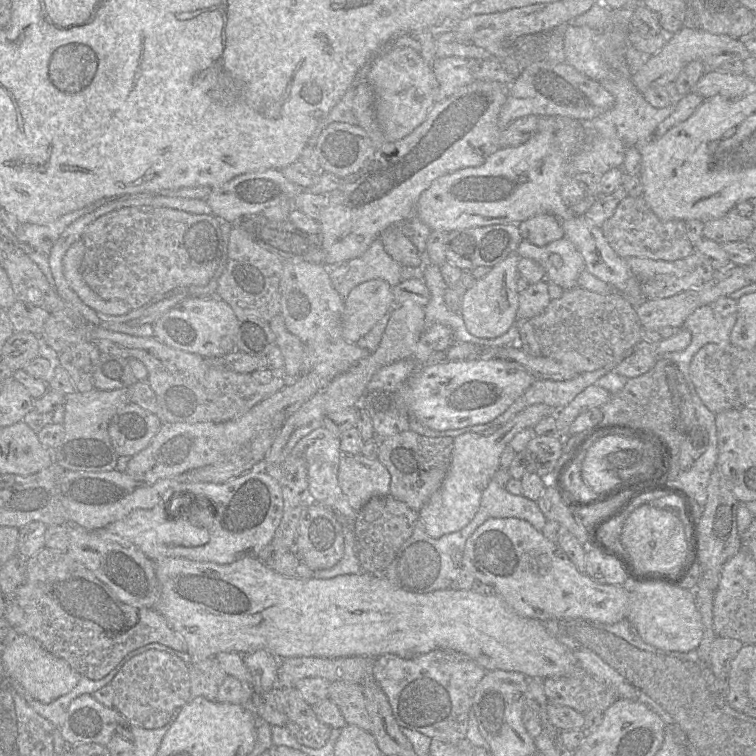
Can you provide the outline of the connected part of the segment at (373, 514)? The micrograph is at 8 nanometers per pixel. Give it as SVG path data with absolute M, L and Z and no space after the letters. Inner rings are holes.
M390 494L371 498L353 522L356 552L362 572L381 574L392 561L398 548L411 536L418 513Z

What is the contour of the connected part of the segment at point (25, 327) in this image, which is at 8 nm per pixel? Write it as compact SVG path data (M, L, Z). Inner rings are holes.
M16 301L7 309L7 314L15 332L28 332L35 335L40 335L50 316L46 310L21 301Z

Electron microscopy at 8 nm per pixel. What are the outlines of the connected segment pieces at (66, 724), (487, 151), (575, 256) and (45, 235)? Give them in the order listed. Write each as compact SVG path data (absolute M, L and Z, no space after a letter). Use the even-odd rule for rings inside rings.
M83 694L69 704L59 735L69 746L96 743L106 746L115 734L117 710L99 703L92 694Z
M475 79L447 98L435 102L425 121L409 135L394 142L386 142L376 149L372 158L359 171L341 178L341 184L327 195L327 205L318 221L326 266L330 268L362 255L386 228L410 220L415 214L420 195L435 179L465 167L480 166L500 149L501 129L498 117L507 99L508 90L509 85Z
M566 237L545 246L522 240L517 253L521 258L536 261L545 271L544 280L553 282L564 290L576 287L580 274L585 270L581 253Z
M93 203L67 213L49 224L18 224L14 234L20 243L29 245L38 253L49 255L60 235L70 224L94 210Z

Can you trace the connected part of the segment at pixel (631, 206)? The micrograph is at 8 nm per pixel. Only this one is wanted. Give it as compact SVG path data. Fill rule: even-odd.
M627 196L619 201L614 214L602 225L610 246L620 257L645 257L654 260L674 261L693 253L694 248L686 234L686 224L681 220L660 220L642 196Z

